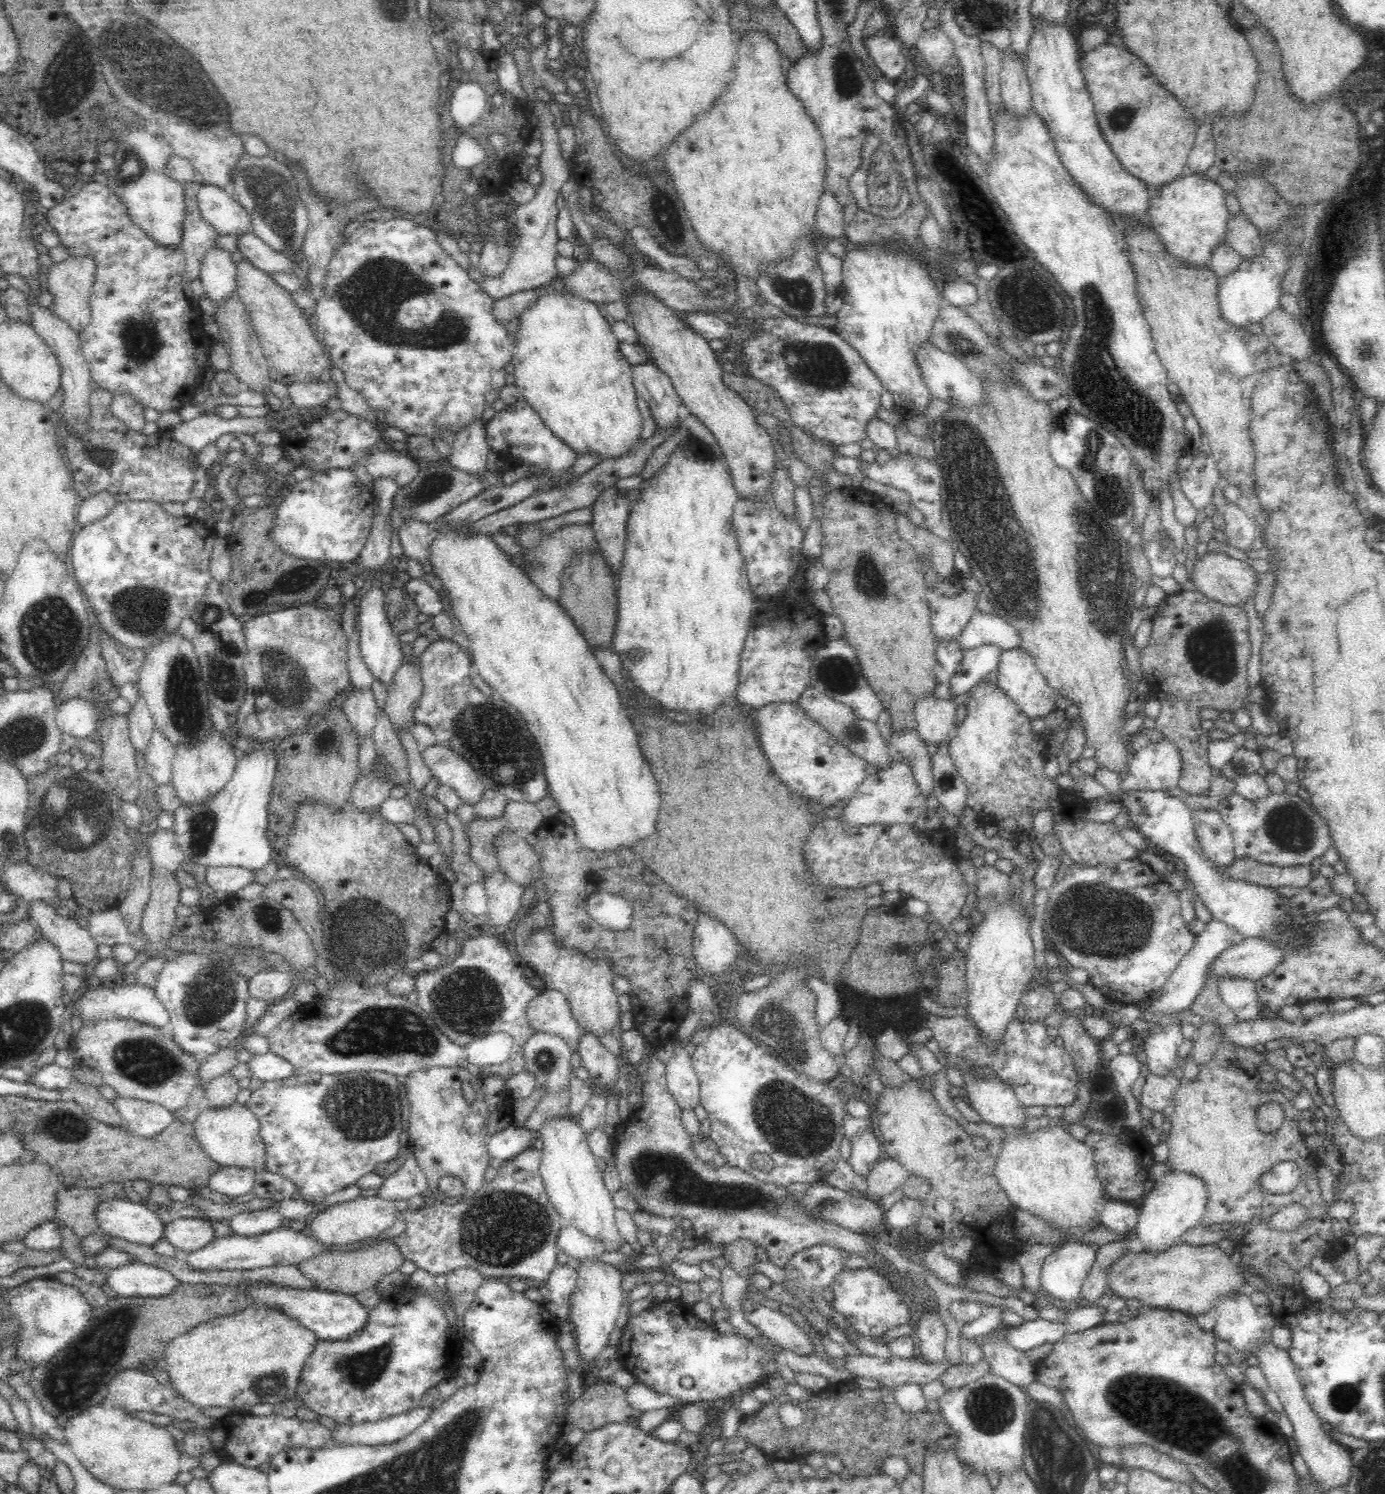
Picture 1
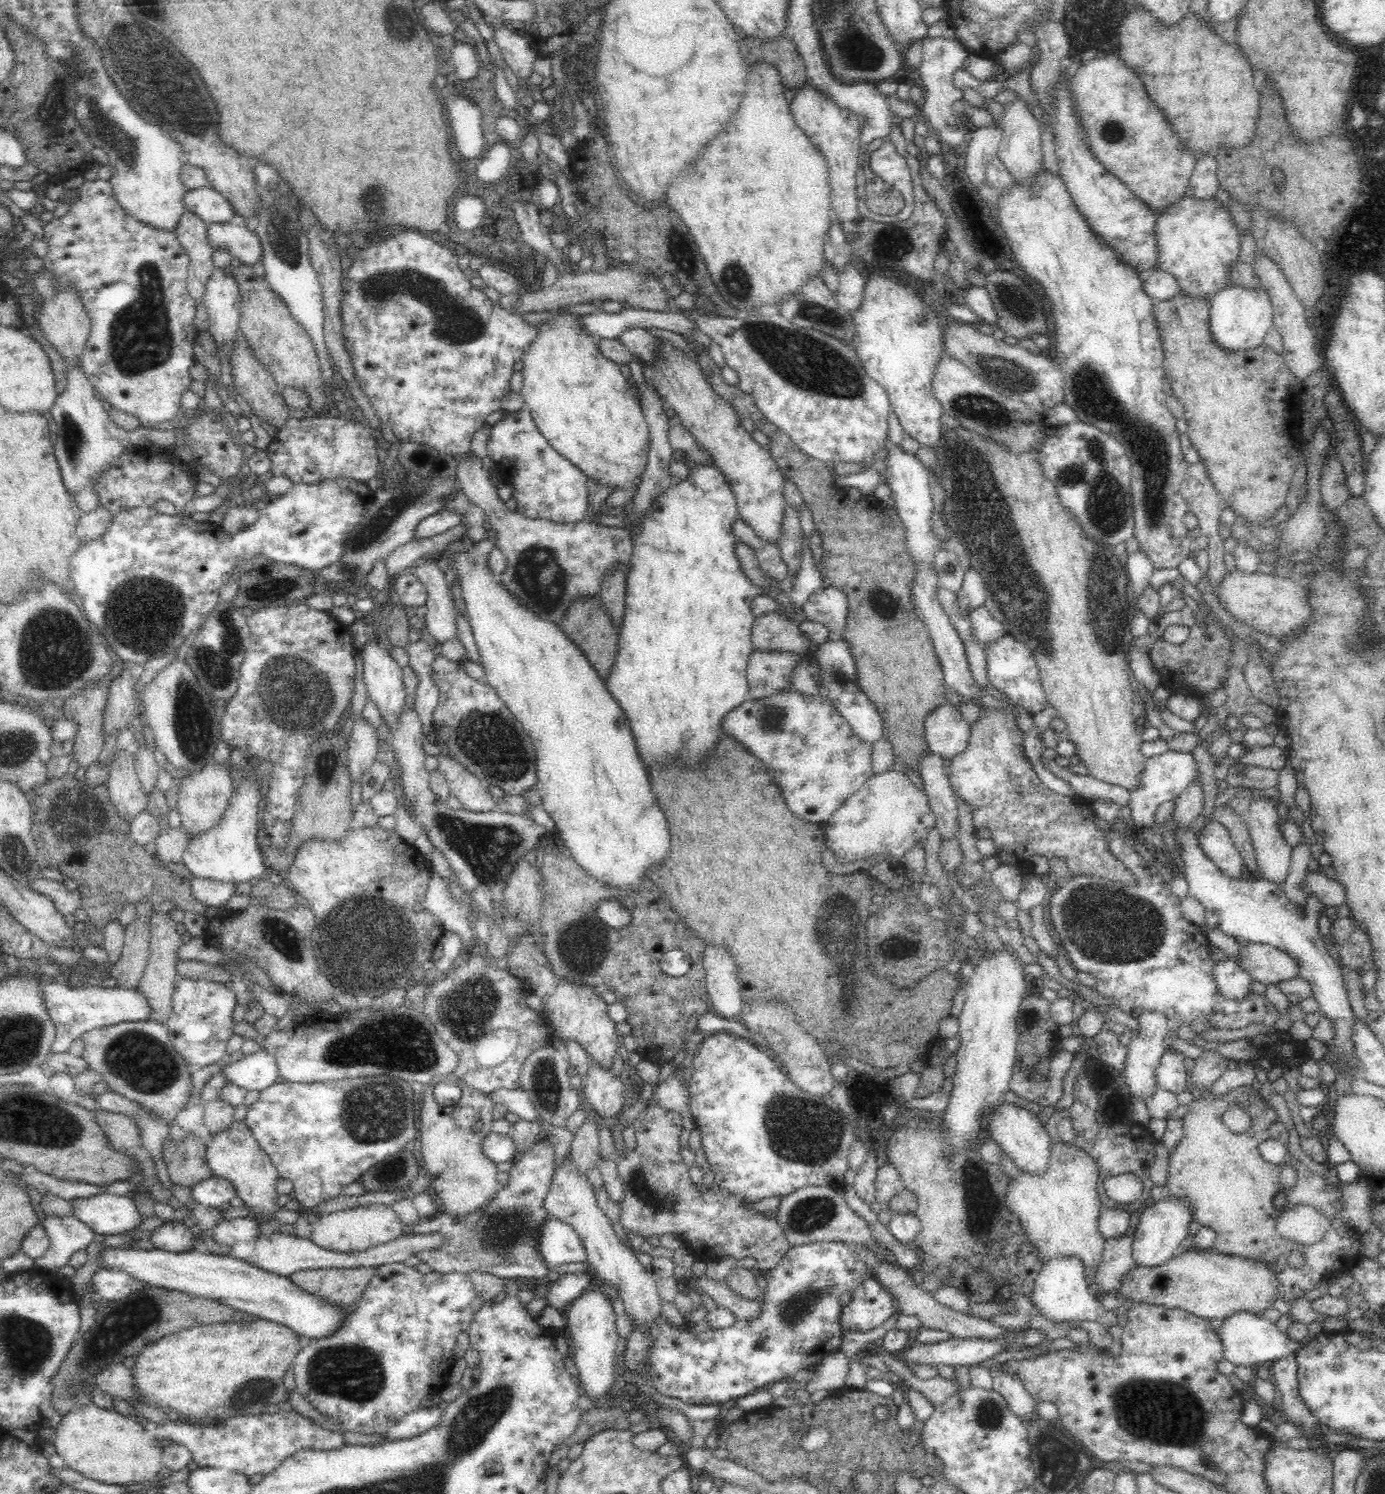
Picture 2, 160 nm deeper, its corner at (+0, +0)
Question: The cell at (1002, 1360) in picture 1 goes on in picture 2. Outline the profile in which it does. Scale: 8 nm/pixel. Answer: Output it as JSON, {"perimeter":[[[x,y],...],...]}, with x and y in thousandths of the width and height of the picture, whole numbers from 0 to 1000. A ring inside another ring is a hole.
{"perimeter":[[[718,914],[715,917],[717,930],[721,932],[727,939],[728,943],[739,952],[744,952],[749,948],[748,938],[742,934],[734,921],[729,921]]]}

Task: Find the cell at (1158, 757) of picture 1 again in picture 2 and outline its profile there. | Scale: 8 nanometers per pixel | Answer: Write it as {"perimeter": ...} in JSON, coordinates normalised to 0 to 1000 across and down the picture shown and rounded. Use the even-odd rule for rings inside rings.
{"perimeter":[[[843,503],[838,506],[827,508],[824,524],[821,528],[816,529],[815,539],[818,554],[819,556],[832,554],[833,546],[836,539],[840,537],[849,535],[862,523],[865,523],[868,526],[865,512],[859,503]]]}

